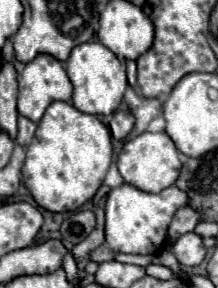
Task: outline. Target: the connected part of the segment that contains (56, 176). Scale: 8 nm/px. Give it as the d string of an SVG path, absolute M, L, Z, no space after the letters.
M52 102L36 128L32 144L26 148L22 180L38 206L50 212L72 212L98 192L110 162L108 128L96 116L78 112L70 102Z

